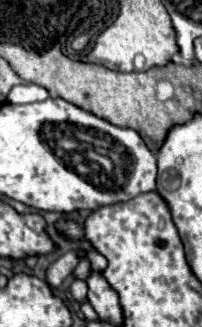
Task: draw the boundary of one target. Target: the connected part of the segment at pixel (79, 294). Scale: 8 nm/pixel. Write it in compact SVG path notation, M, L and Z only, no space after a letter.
M77 278L77 280L71 284L71 296L73 296L79 304L87 302L87 282Z

